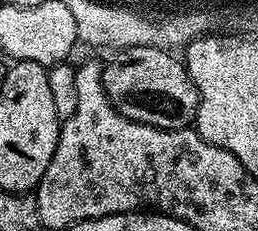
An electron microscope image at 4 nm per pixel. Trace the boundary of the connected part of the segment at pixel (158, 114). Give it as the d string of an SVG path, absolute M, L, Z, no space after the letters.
M134 46L111 57L114 58L105 62L102 71L102 86L111 107L120 111L122 117L157 129L189 129L194 125L194 116L198 114L198 92L185 64L173 52L158 50L154 46Z

